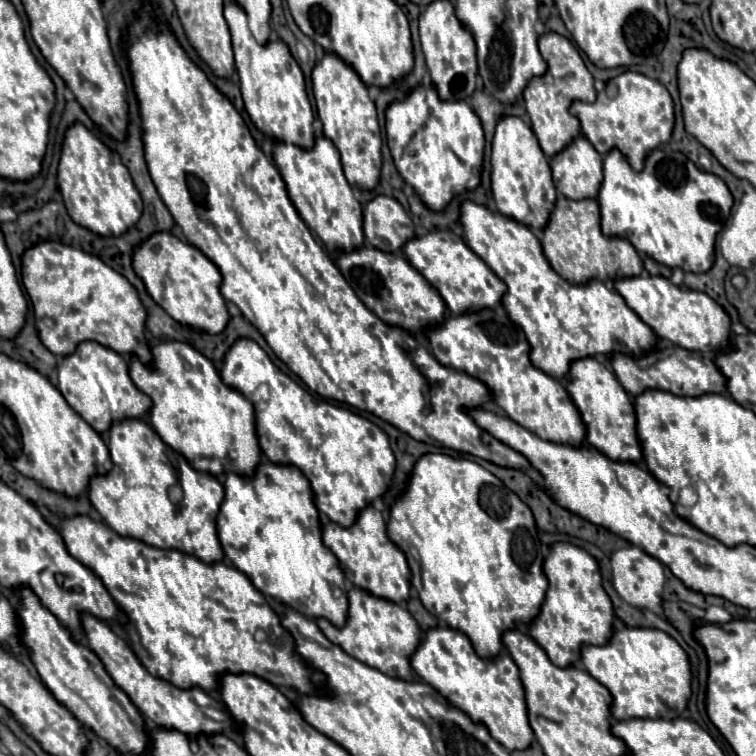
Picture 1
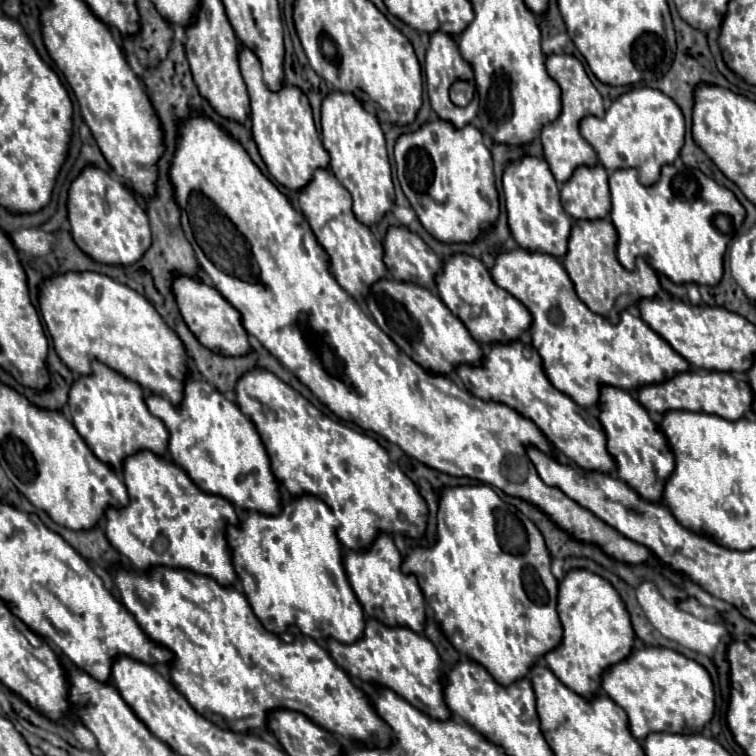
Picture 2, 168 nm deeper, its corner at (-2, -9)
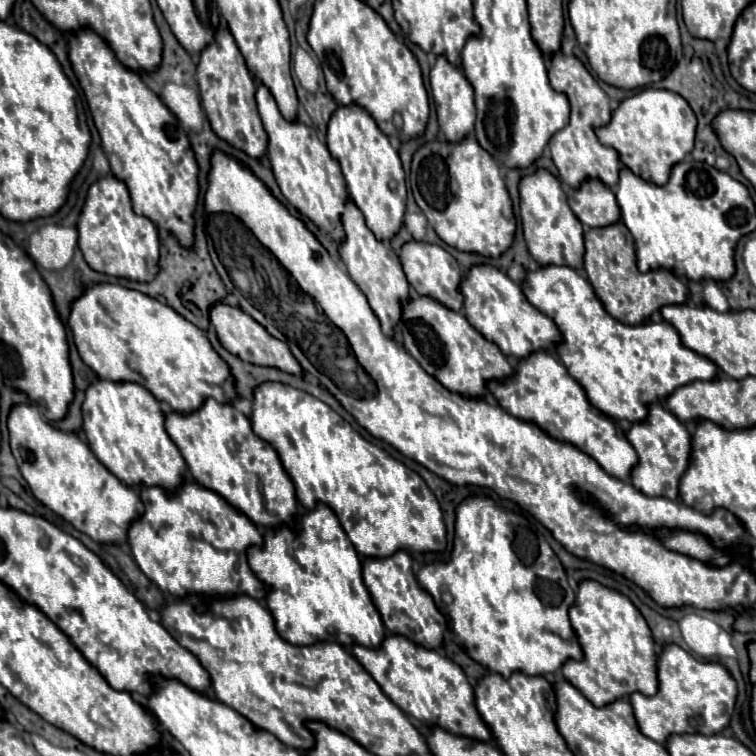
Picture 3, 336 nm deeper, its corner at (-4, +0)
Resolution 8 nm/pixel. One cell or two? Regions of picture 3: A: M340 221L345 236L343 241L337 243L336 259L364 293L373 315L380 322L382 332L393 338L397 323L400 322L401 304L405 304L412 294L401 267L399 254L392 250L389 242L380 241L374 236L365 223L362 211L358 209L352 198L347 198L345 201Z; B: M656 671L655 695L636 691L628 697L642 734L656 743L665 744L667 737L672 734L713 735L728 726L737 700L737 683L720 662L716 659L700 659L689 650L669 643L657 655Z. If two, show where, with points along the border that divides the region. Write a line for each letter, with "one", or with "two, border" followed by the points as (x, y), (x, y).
A: one
B: one

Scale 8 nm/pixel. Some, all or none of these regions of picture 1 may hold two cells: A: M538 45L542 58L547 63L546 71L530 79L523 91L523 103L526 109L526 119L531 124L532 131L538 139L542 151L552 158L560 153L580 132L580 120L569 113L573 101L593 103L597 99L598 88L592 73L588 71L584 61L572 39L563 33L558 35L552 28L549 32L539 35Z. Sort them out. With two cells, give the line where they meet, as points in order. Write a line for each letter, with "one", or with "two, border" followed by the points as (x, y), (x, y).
A: one

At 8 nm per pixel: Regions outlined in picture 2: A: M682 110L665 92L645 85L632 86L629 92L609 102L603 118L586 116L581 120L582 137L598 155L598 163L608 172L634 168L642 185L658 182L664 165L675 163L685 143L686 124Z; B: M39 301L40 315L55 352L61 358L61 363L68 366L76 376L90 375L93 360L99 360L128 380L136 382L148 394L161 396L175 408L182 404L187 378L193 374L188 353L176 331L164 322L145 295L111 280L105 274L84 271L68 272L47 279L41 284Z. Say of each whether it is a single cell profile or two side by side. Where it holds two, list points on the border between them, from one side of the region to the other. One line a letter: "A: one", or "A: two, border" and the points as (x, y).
A: one
B: one

